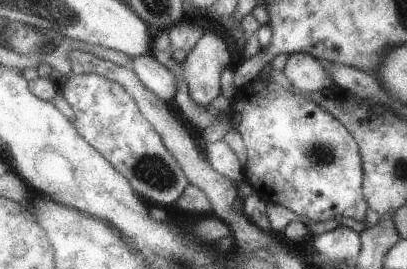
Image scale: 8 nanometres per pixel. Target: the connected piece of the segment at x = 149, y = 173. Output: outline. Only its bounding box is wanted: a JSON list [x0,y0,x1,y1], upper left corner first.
[62,73,191,207]

